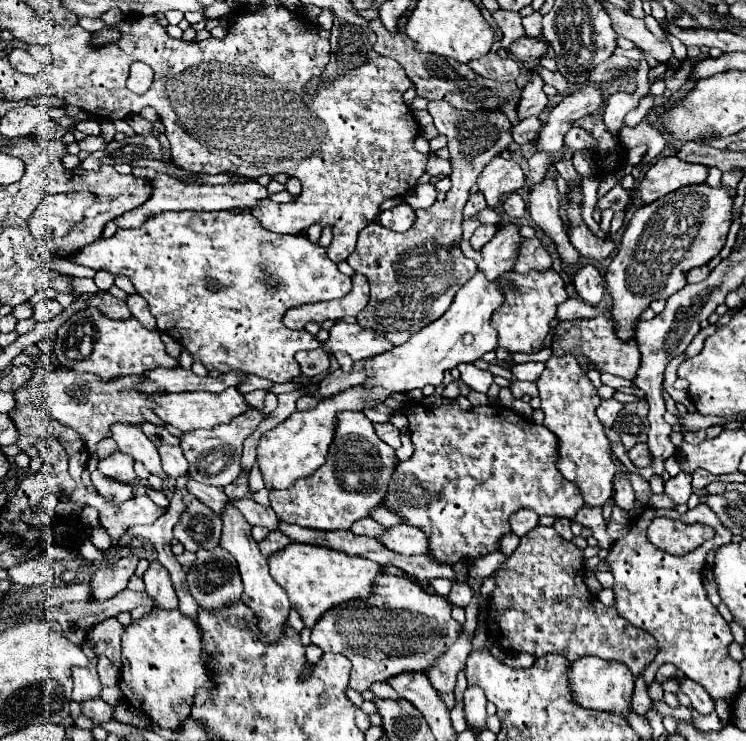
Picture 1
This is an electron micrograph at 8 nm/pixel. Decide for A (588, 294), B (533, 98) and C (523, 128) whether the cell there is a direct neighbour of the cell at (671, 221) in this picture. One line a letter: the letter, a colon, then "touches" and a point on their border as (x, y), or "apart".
A: touches (604, 282)
B: apart
C: apart

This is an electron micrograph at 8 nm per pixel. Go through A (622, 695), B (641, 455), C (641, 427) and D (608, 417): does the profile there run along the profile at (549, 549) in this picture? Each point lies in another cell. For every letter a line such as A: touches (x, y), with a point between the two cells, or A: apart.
A: touches (607, 659)
B: apart
C: apart
D: apart

